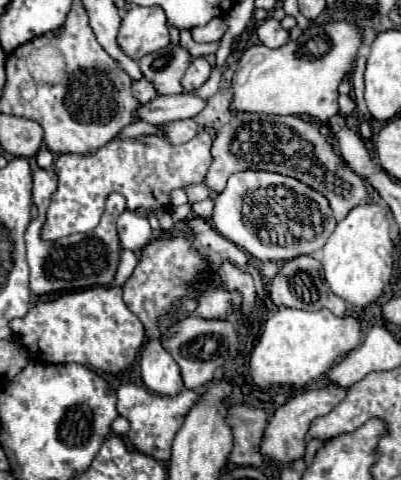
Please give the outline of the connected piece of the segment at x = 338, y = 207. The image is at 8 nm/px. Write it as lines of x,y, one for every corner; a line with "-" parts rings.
239,112
225,124
213,140
213,158
211,170
207,172
205,184
213,192
223,192
227,178
243,170
265,170
291,176
313,190
321,192
333,210
333,218
341,222
351,208
367,200
365,180
355,174
341,154
331,146
327,136
321,134
319,124
303,116
275,116
275,114
249,114

